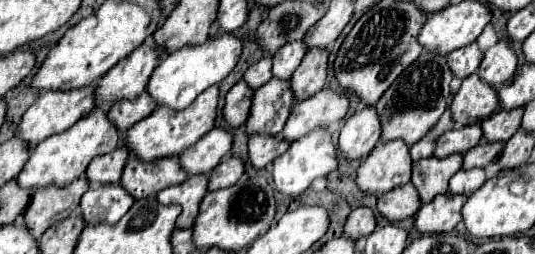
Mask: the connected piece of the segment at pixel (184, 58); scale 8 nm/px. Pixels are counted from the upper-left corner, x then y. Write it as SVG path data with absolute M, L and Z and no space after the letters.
M223 33L201 45L185 45L173 53L169 53L167 59L153 71L153 77L149 79L149 85L147 85L147 93L159 105L167 105L177 111L185 109L207 87L221 83L233 71L233 67L237 65L239 57L241 57L241 49L243 49L241 39L237 39L231 33Z

